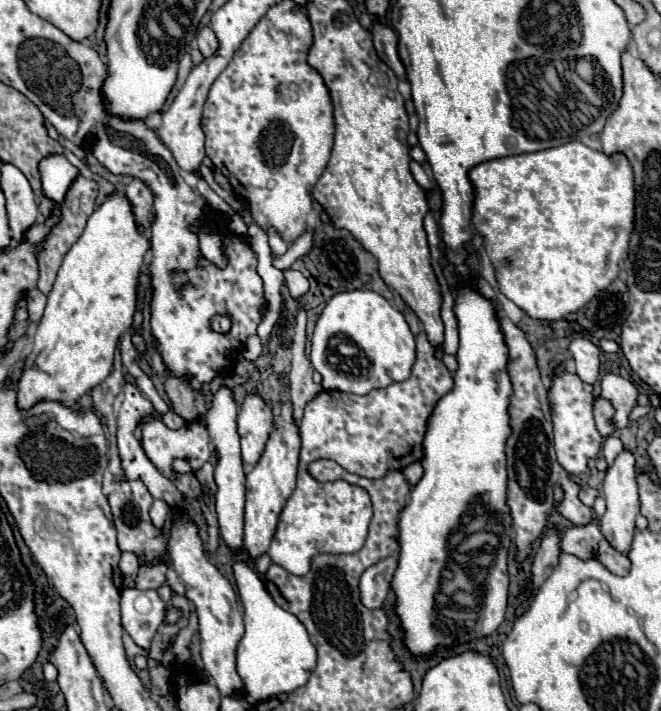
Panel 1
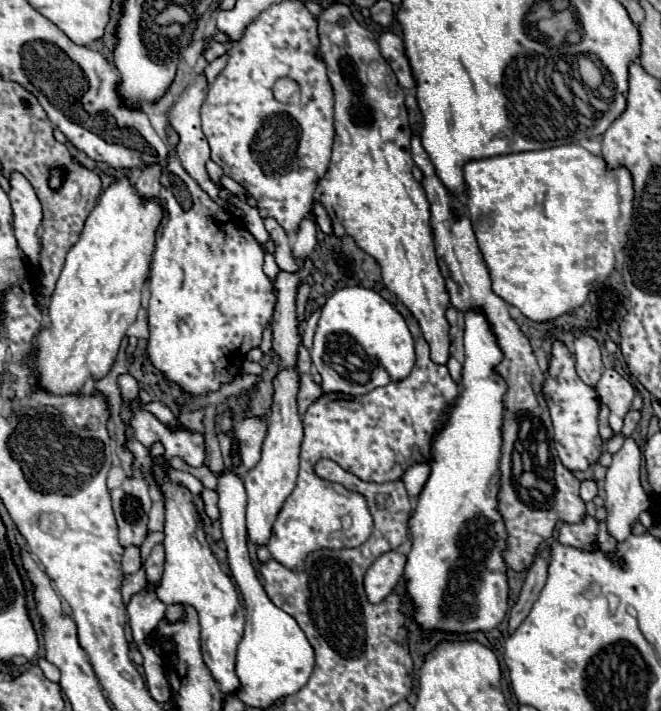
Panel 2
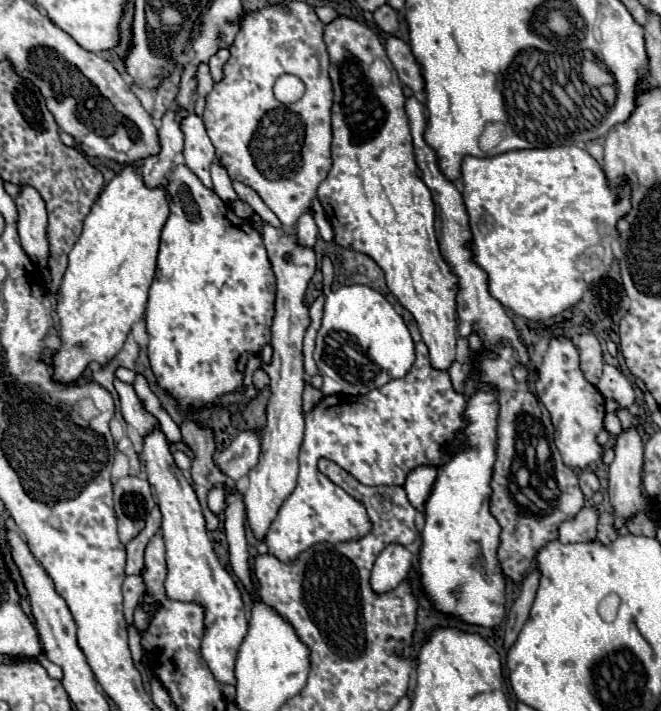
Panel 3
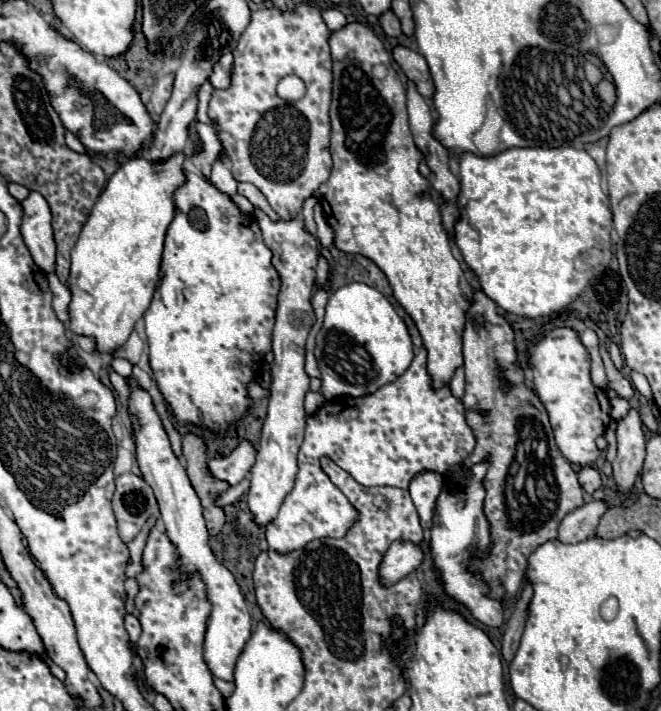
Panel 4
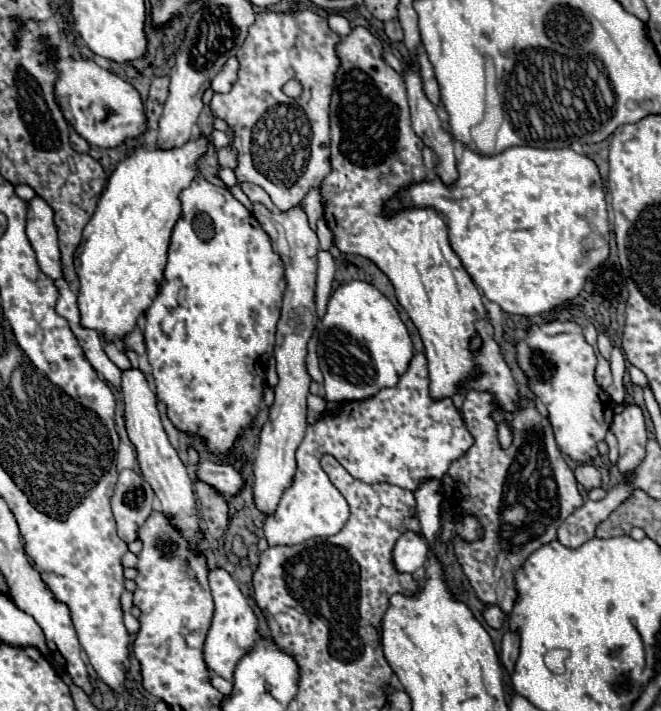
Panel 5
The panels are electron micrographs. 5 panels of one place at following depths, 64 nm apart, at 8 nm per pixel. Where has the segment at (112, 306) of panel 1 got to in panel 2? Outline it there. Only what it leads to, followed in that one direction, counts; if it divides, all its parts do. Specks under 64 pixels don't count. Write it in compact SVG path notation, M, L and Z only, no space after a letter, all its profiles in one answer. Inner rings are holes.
M128 178L102 192L80 240L66 254L62 274L50 296L50 324L36 336L34 376L38 388L54 396L80 394L88 378L100 380L108 374L122 338L140 310L140 290L150 272L160 216L158 202L140 200Z

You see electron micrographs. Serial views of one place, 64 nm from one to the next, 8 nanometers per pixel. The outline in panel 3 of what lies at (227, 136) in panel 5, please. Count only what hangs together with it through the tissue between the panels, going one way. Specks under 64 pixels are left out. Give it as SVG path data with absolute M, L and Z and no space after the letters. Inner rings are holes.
M190 110L188 116L182 118L180 128L184 132L184 150L182 150L182 154L184 154L184 160L186 160L186 166L200 178L200 182L206 188L214 190L212 180L210 180L210 170L208 170L212 160L214 160L214 148L212 148L212 142L208 140L202 118L196 116Z

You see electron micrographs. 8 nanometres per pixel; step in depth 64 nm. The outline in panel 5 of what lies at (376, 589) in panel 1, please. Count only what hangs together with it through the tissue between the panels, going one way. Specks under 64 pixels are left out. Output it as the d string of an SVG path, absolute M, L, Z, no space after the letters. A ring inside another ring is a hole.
M406 532L394 544L392 562L394 562L394 568L398 572L412 574L416 568L424 566L426 560L428 560L428 546L426 546L426 542L420 536L416 536L412 532Z

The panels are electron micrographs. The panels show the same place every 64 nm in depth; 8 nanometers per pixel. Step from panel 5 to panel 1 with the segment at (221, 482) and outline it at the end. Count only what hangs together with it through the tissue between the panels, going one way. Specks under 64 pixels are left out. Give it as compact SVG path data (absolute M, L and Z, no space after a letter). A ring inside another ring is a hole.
M256 392L246 394L238 412L238 434L242 444L242 458L246 464L254 466L260 460L272 430L274 414L268 402Z

